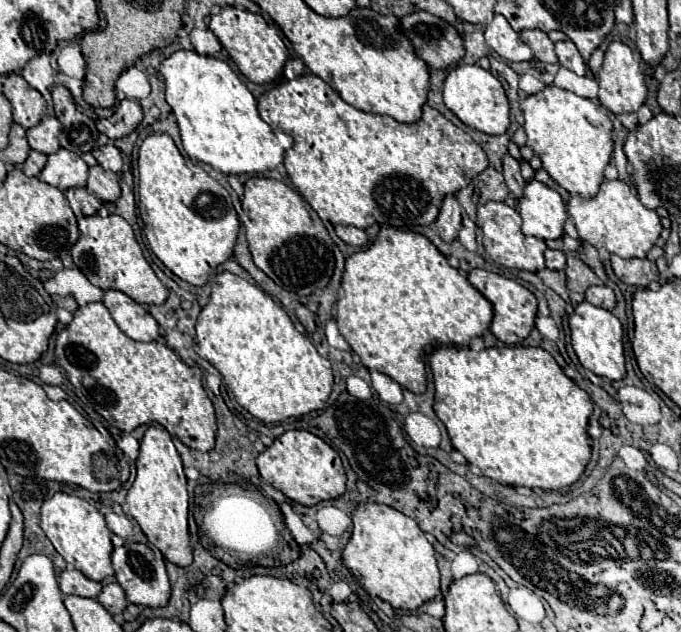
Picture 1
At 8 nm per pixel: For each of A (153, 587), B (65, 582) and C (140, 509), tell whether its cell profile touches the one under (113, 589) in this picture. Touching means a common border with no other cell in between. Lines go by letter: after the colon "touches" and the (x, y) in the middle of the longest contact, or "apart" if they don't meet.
A: touches (123, 591)
B: touches (100, 591)
C: apart

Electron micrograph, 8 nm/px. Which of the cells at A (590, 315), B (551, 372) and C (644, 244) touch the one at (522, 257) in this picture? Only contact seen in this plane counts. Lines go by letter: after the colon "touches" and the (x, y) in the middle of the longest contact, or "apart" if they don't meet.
A: apart
B: apart
C: apart

